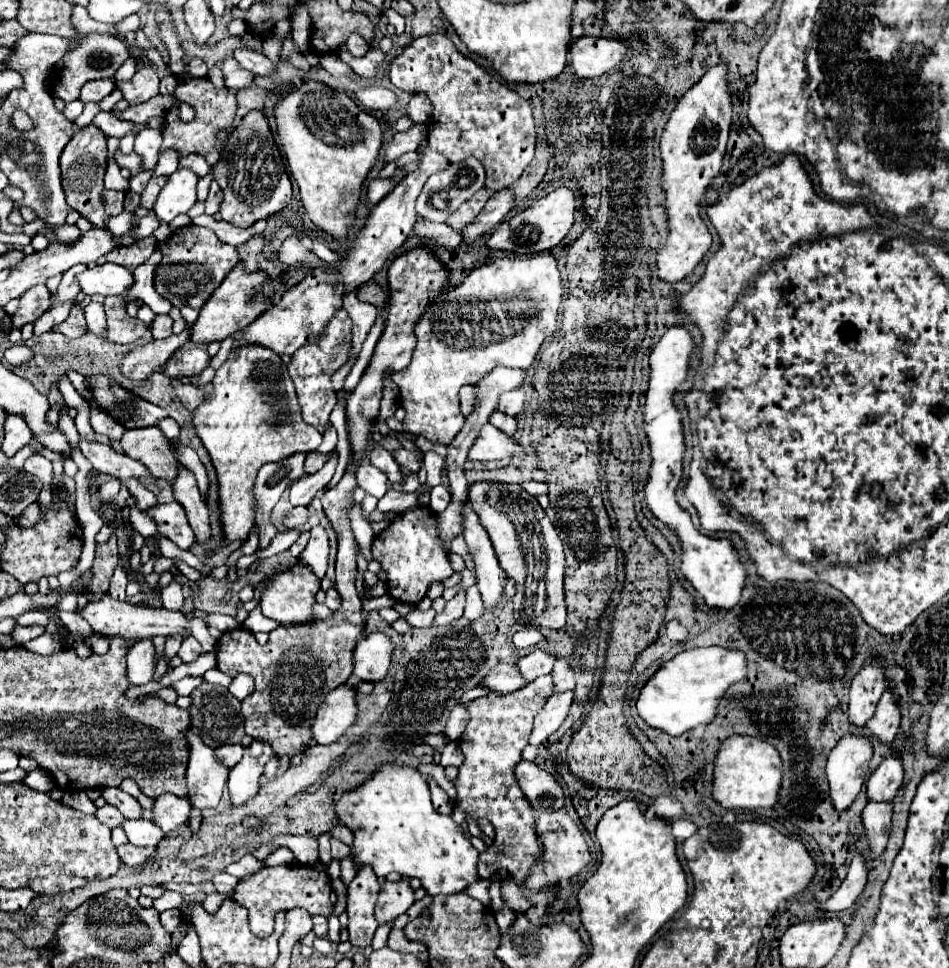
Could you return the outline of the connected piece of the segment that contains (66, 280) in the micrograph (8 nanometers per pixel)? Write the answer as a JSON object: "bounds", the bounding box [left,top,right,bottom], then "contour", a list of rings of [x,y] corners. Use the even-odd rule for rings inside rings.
{"bounds":[49,266,85,308],"contour":[[[73,266],[71,270],[67,270],[67,272],[63,274],[61,284],[57,286],[55,294],[51,294],[51,304],[49,304],[49,308],[53,308],[55,304],[63,304],[63,302],[75,300],[75,296],[79,294],[79,284],[77,284],[77,280],[75,280],[75,274],[79,274],[79,272],[83,272],[83,270],[85,270],[85,266]]]}

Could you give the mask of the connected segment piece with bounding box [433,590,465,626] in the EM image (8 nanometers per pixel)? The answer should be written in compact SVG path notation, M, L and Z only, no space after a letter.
M461 590L453 600L449 600L449 602L445 604L445 610L435 616L433 626L447 626L447 624L451 624L453 620L461 618L461 616L463 616L463 606L465 606L465 590Z

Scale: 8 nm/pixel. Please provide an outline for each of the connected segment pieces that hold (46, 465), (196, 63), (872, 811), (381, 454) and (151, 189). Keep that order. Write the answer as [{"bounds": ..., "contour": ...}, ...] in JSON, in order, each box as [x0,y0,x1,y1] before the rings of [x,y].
[{"bounds":[23,454,51,504],"contour":[[[33,454],[29,460],[25,460],[25,466],[23,466],[25,472],[33,474],[33,476],[39,476],[43,480],[43,492],[39,496],[39,502],[41,504],[47,504],[51,500],[51,462],[45,460],[43,456],[39,454]]]},{"bounds":[187,58,208,78],"contour":[[[193,58],[193,60],[189,60],[189,64],[187,64],[187,66],[189,68],[189,74],[191,74],[193,78],[206,77],[208,67],[203,60],[199,60],[199,58]]]},{"bounds":[863,802,893,860],"contour":[[[869,802],[863,810],[863,826],[871,850],[869,856],[871,860],[879,858],[887,846],[891,814],[893,814],[893,802]]]},{"bounds":[369,444,403,484],"contour":[[[371,444],[369,446],[369,460],[373,466],[377,466],[379,470],[383,470],[387,474],[391,484],[401,484],[403,474],[401,474],[399,464],[393,460],[389,450],[385,450],[381,444]]]},{"bounds":[141,176,167,208],"contour":[[[165,176],[151,178],[149,184],[147,184],[147,188],[145,188],[143,194],[141,194],[141,206],[145,206],[145,208],[153,208],[153,204],[155,204],[155,200],[157,200],[161,188],[165,186],[165,182],[167,182]]]}]

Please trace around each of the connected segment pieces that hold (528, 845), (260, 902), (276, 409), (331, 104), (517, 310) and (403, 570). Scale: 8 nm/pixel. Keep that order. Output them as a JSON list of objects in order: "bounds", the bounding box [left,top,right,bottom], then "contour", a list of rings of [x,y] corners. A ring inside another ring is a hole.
[{"bounds":[453,676,551,882],"contour":[[[541,676],[521,690],[509,694],[489,692],[467,706],[469,724],[459,740],[465,764],[459,768],[459,778],[455,780],[457,804],[453,818],[463,824],[465,816],[481,816],[495,826],[495,842],[479,854],[477,872],[481,879],[491,877],[499,868],[505,868],[515,882],[525,882],[529,866],[541,856],[541,842],[535,834],[533,810],[515,780],[515,764],[521,760],[521,750],[527,746],[535,714],[551,694],[551,676]]]},{"bounds":[233,866,333,936],"contour":[[[275,866],[275,868],[265,868],[261,872],[255,872],[247,876],[245,882],[237,884],[233,900],[239,902],[249,910],[249,924],[251,930],[259,936],[271,932],[273,916],[279,910],[291,910],[291,908],[305,908],[311,916],[329,916],[333,910],[331,904],[331,878],[325,872],[317,872],[311,866]]]},{"bounds":[193,346,321,546],"contour":[[[263,346],[231,350],[229,358],[213,378],[213,392],[205,398],[197,412],[193,412],[193,426],[217,470],[221,506],[219,518],[225,546],[247,538],[255,524],[257,502],[253,496],[253,482],[259,468],[267,462],[279,462],[295,452],[313,452],[321,444],[321,434],[301,418],[301,408],[295,386],[287,374],[287,366],[283,366],[279,354],[265,350]],[[271,382],[277,382],[279,388],[283,388],[277,404],[263,394],[261,384]]]},{"bounds":[273,80,379,238],"contour":[[[307,80],[299,88],[289,90],[289,94],[275,104],[273,116],[309,218],[323,232],[345,238],[355,220],[363,180],[379,156],[379,122],[363,112],[347,94],[319,80]]]},{"bounds":[391,254,565,446],"contour":[[[539,254],[525,260],[499,258],[491,264],[475,268],[459,286],[447,288],[445,294],[441,294],[441,298],[437,298],[437,302],[429,306],[429,310],[419,318],[417,326],[413,328],[417,346],[413,350],[411,364],[391,376],[391,380],[399,388],[399,404],[407,412],[403,420],[405,432],[449,446],[465,422],[465,416],[459,410],[459,388],[479,382],[495,366],[521,370],[531,368],[541,342],[547,336],[555,334],[563,290],[565,288],[559,278],[557,260],[549,254]]]},{"bounds":[371,508,453,604],"contour":[[[431,508],[401,512],[387,530],[375,536],[371,554],[373,560],[379,560],[387,572],[389,596],[405,604],[421,602],[433,582],[441,582],[453,574],[449,556],[445,548],[441,548],[441,538],[437,538],[437,518]]]}]

